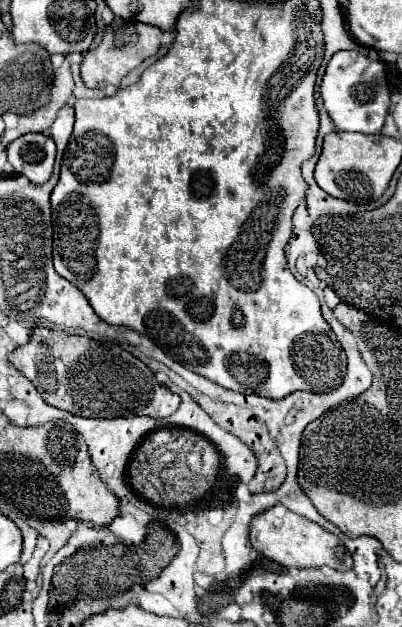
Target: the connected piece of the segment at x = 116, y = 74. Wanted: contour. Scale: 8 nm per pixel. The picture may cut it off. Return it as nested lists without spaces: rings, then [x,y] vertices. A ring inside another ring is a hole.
[[[115,19],[105,35],[103,41],[93,49],[83,55],[83,65],[81,65],[81,77],[83,83],[91,89],[105,89],[105,85],[115,85],[119,87],[121,79],[133,71],[137,65],[141,65],[147,57],[155,55],[161,47],[161,29],[153,25],[145,25],[139,21],[125,21],[125,19]]]

